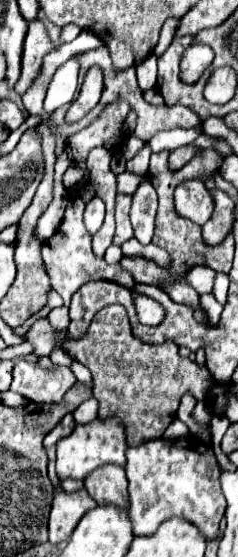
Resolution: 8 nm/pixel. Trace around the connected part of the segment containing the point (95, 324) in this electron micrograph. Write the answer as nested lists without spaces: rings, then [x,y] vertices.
[[[108,305],[96,313],[86,335],[78,341],[68,341],[66,333],[56,333],[46,317],[34,321],[24,335],[24,341],[34,347],[34,355],[50,355],[54,341],[60,337],[62,349],[86,365],[94,377],[94,397],[100,403],[100,419],[118,417],[126,427],[126,441],[130,447],[148,439],[160,439],[164,429],[174,421],[180,397],[188,391],[198,401],[206,399],[208,387],[214,387],[210,371],[192,359],[178,355],[178,345],[166,341],[162,345],[148,345],[138,341],[128,323],[128,315],[120,305]]]

